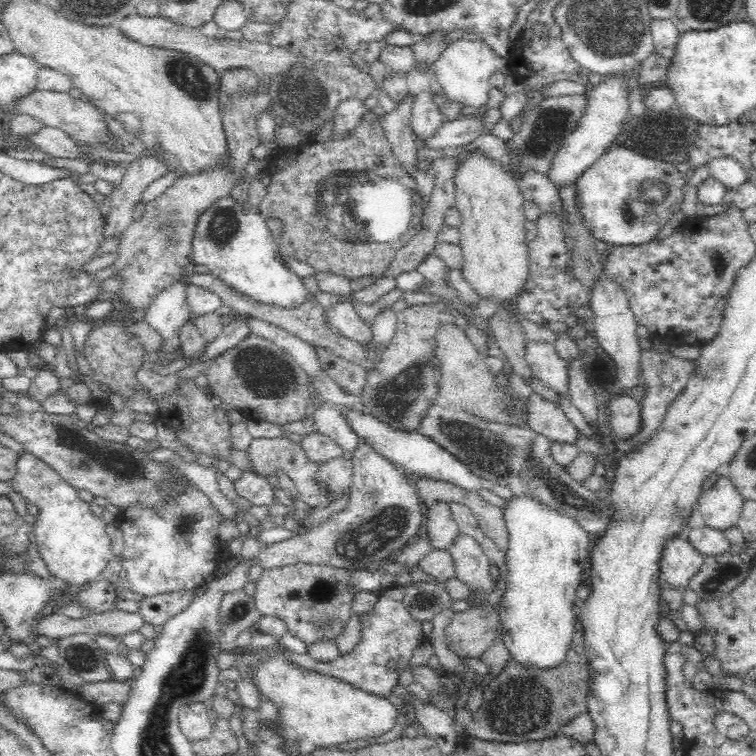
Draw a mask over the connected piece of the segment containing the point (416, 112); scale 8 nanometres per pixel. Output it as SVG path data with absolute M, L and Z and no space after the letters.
M433 92L414 94L411 102L411 128L420 138L430 136L444 121Z

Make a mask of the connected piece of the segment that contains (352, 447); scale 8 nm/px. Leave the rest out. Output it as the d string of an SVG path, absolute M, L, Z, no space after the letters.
M324 402L316 406L312 419L315 423L315 430L334 441L344 456L351 458L359 450L361 442L348 423L344 421L340 406Z

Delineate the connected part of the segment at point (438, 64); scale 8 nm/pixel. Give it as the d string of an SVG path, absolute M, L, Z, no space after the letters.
M460 38L448 44L438 60L434 62L433 69L436 82L440 84L445 96L451 102L464 107L480 108L482 112L486 109L486 102L488 102L488 92L491 88L490 75L493 75L496 71L505 74L510 71L505 60L506 57L495 54L490 46L480 40L472 41Z

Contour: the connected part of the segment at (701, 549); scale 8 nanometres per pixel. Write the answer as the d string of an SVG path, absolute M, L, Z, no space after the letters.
M697 522L688 530L685 539L696 552L703 555L719 555L728 550L735 550L730 541L720 531Z

